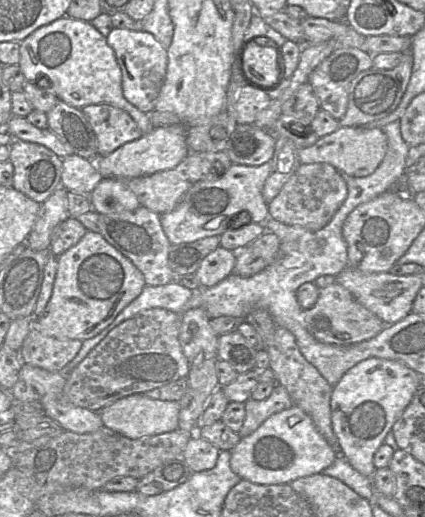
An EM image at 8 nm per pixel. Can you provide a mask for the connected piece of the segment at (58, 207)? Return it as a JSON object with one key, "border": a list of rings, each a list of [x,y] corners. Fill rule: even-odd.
{"border":[[[59,187],[40,206],[38,217],[26,244],[36,251],[49,250],[58,225],[70,215],[67,210],[67,190]]]}

